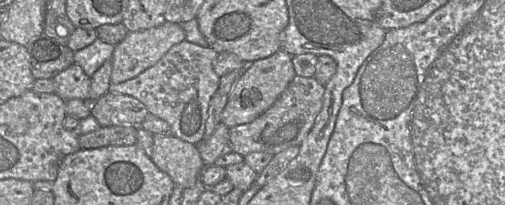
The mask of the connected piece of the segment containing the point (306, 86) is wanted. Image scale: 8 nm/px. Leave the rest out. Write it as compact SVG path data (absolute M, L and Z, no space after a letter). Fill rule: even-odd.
M296 75L287 88L264 113L250 123L229 128L229 139L233 152L243 157L251 152L275 155L291 146L300 146L313 127L321 111L325 87L314 77Z

